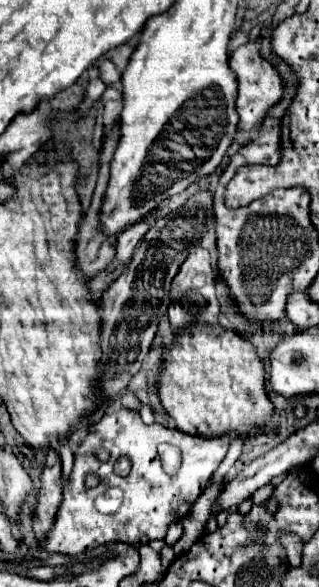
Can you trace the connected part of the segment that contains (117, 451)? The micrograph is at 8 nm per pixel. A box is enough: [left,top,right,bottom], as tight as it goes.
[44,407,230,553]

